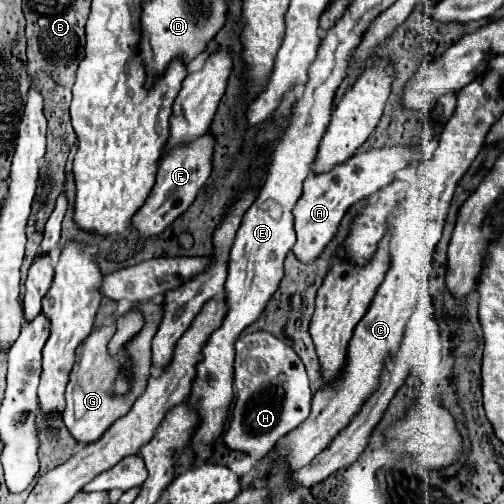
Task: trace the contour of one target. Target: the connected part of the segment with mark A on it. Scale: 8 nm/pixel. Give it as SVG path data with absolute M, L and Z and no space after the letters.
M422 143L418 147L388 147L388 149L372 149L366 153L356 153L352 159L334 165L330 171L320 173L320 175L308 175L304 181L304 191L300 195L300 201L294 207L294 227L296 227L296 235L298 241L294 245L294 255L298 257L298 261L302 263L312 263L316 261L322 251L326 249L326 245L336 237L338 227L342 217L346 215L346 211L370 197L372 193L376 193L378 189L382 189L384 185L388 185L396 171L404 169L406 165L410 165L412 161L430 161L432 159L432 151L430 151L430 143Z

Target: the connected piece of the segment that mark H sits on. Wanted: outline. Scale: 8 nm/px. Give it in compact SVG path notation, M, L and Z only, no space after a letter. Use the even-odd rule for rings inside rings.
M256 331L238 337L236 345L236 359L234 359L234 389L236 389L236 399L232 405L232 417L230 425L224 433L224 443L230 449L244 451L248 455L254 455L262 459L280 437L296 429L308 415L310 415L310 401L312 401L312 391L308 385L308 377L304 371L304 365L300 357L294 353L292 347L284 345L280 339L272 337L266 331Z

